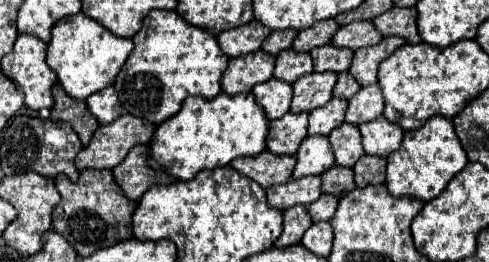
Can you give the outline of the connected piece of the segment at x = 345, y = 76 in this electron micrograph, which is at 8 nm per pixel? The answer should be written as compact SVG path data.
M348 70L338 74L338 82L336 82L336 86L334 86L334 96L336 96L336 98L348 100L348 98L352 98L358 90L360 90L360 86L356 84L354 76L350 76Z

